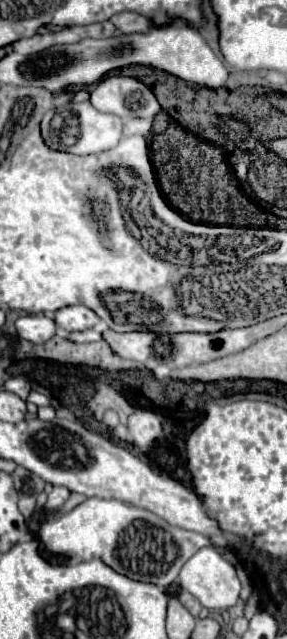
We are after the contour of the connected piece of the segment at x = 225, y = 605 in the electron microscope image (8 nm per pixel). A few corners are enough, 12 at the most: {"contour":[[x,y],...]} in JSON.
{"contour":[[214,548],[198,550],[180,586],[208,610],[228,610],[242,584]]}

